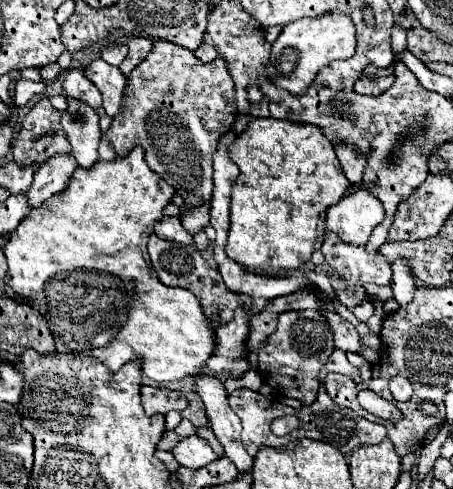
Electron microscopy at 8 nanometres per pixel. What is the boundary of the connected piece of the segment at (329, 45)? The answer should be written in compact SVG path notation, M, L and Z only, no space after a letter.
M334 12L318 18L300 18L284 26L272 44L270 62L266 64L266 78L270 84L288 90L292 96L300 96L304 90L308 90L320 68L328 66L334 60L350 58L354 54L354 48L354 26L346 14Z

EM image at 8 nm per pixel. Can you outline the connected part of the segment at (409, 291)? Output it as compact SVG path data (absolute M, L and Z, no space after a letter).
M392 260L390 264L392 264L392 270L394 270L394 278L392 278L394 298L400 306L404 306L412 300L414 290L416 290L412 268L408 268L408 262L404 262L404 260Z

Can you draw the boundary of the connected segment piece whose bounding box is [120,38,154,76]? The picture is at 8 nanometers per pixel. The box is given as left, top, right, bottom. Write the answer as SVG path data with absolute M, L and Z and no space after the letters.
M132 38L132 40L128 42L130 52L128 52L126 60L120 64L120 70L128 76L128 74L134 70L134 66L138 66L140 60L144 60L144 56L148 56L148 52L152 50L152 44L154 44L154 42L152 42L150 38Z

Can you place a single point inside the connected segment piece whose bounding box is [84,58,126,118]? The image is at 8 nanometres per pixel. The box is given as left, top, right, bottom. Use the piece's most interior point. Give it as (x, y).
(109, 80)

